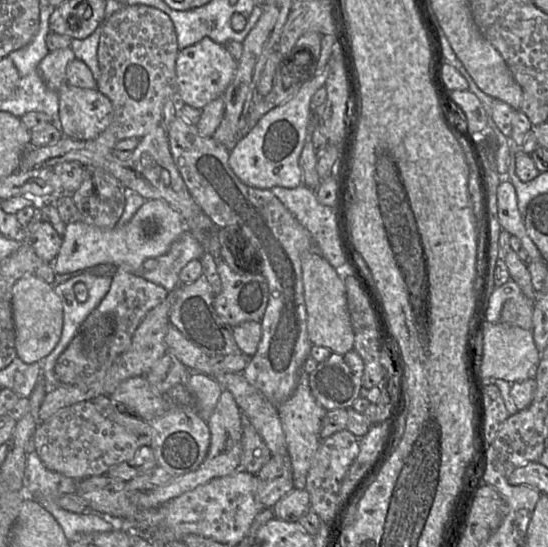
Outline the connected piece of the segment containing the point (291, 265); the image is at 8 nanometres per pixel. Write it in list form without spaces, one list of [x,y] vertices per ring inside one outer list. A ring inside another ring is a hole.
[[[178,114],[167,130],[167,138],[173,161],[190,194],[203,212],[219,228],[238,228],[237,232],[252,246],[262,260],[261,274],[265,277],[269,288],[268,304],[261,320],[262,336],[257,351],[241,373],[268,401],[278,406],[285,402],[296,389],[303,365],[310,356],[313,345],[307,332],[301,254],[304,251],[317,251],[315,242],[308,230],[269,189],[247,186],[236,176],[228,162],[230,151],[212,136],[200,135],[196,125],[190,124]]]

